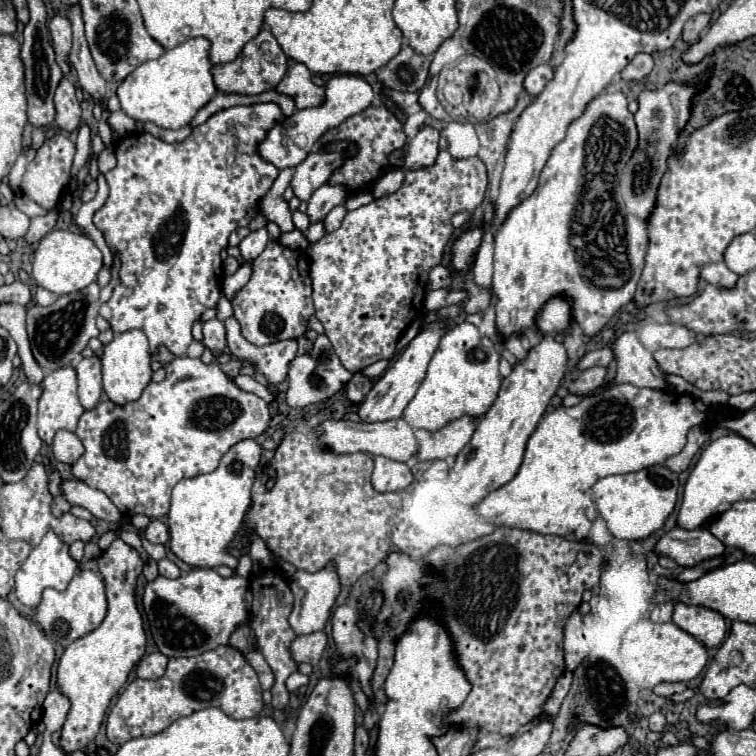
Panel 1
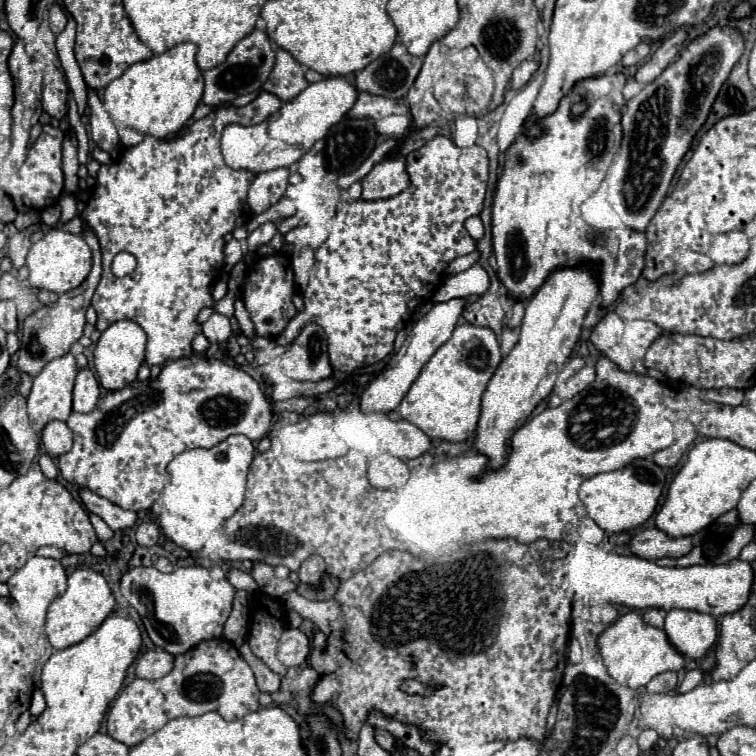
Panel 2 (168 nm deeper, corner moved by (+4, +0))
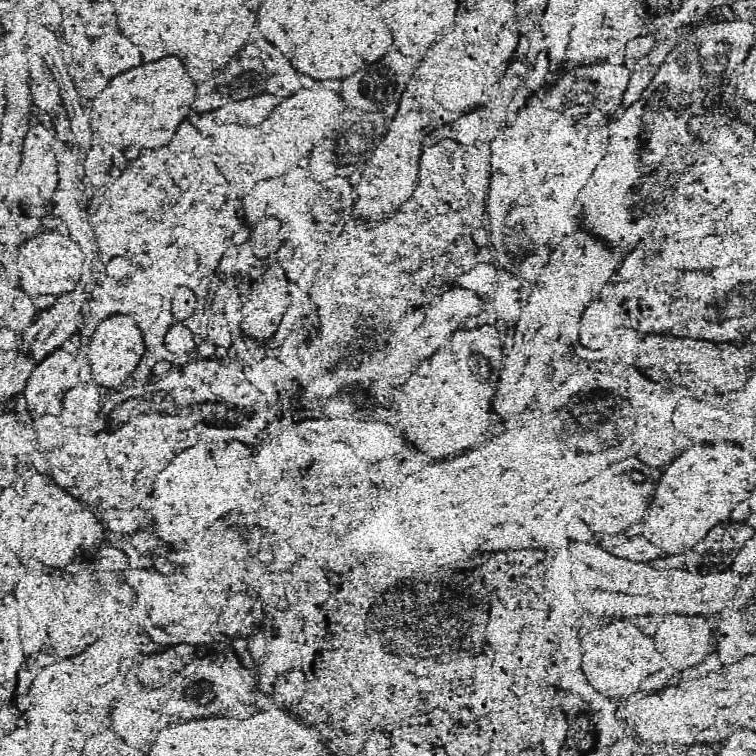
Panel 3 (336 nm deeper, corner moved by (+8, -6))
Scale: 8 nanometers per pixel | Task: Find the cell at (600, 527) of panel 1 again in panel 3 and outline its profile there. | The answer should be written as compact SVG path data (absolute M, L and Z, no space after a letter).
M574 518L574 522L570 524L570 538L576 540L576 542L592 542L594 532L592 532L592 528L584 520Z

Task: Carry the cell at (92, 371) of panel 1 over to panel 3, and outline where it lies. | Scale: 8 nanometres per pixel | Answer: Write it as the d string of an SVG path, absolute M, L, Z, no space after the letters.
M76 384L64 396L64 410L60 416L60 424L68 426L86 426L94 420L98 410L98 388L94 384Z

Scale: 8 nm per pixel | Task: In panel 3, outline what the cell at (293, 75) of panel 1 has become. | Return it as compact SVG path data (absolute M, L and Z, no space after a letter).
M258 40L256 44L258 44L258 50L260 50L260 58L264 60L264 66L270 74L268 92L272 92L280 98L296 94L302 88L300 72L268 40Z

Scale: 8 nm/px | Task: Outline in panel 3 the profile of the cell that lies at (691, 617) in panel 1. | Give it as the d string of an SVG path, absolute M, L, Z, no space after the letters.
M670 616L654 636L658 654L676 672L700 664L715 641L715 631L705 616Z

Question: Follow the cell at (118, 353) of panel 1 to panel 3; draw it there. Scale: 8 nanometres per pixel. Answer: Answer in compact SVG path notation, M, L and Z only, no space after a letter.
M124 314L110 316L96 328L96 332L92 336L92 344L88 348L90 374L98 386L118 388L130 374L134 374L142 356L144 356L144 338L142 338L142 332L136 326L136 322Z

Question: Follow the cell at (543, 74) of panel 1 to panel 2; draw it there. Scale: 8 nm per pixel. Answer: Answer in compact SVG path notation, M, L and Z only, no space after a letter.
M524 60L512 74L512 80L510 80L510 86L512 89L518 90L532 78L532 74L536 72L538 68L538 62L534 60Z

